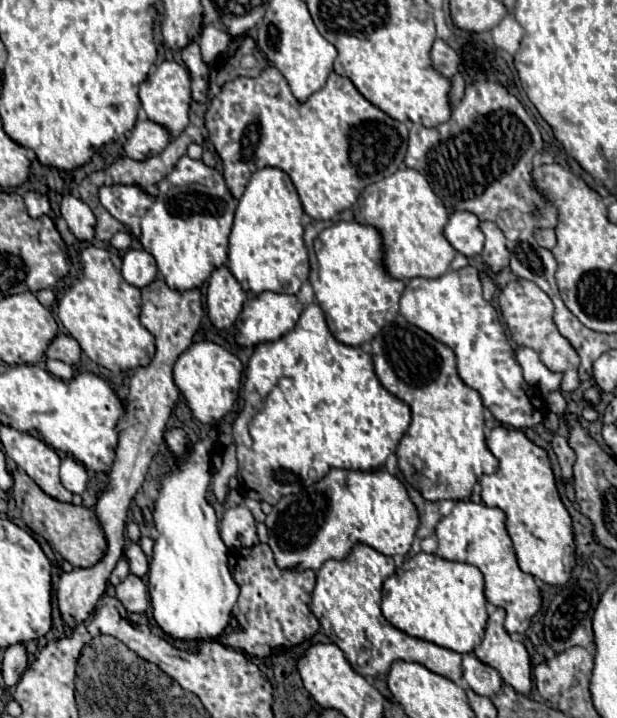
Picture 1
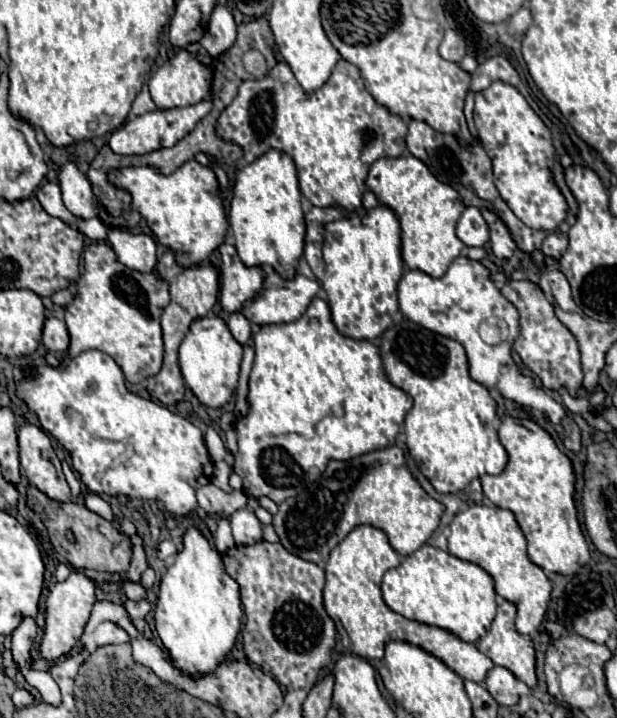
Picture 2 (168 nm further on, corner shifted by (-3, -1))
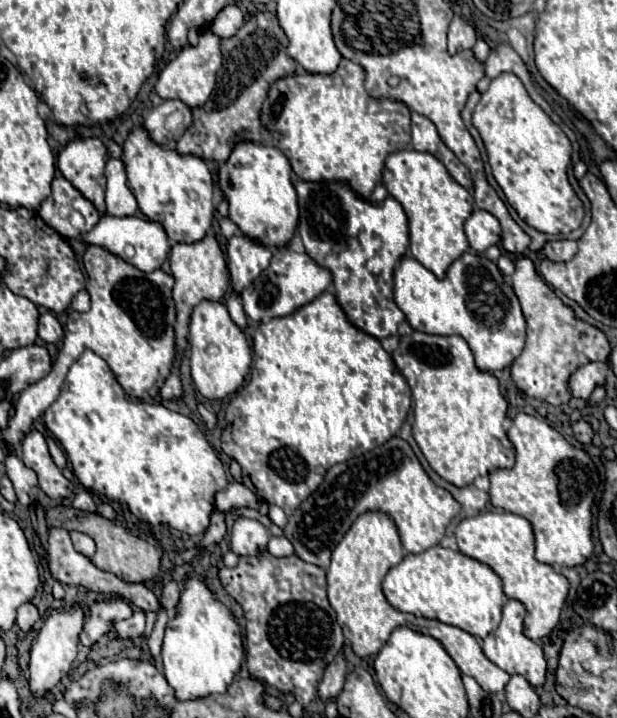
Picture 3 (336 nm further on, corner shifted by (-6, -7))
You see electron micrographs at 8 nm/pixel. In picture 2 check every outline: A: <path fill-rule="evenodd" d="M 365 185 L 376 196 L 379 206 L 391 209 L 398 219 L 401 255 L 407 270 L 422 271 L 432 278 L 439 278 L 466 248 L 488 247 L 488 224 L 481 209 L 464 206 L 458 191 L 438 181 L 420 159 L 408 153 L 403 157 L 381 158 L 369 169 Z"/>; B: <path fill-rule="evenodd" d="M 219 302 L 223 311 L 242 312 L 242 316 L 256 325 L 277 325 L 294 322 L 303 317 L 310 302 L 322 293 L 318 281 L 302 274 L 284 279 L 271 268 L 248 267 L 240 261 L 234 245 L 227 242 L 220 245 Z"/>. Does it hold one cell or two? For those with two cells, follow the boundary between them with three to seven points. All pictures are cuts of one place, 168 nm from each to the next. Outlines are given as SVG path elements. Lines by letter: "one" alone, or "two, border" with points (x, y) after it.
A: two, border (465, 206), (457, 219), (454, 232), (466, 247)
B: two, border (264, 269), (261, 288), (242, 305), (241, 311)

